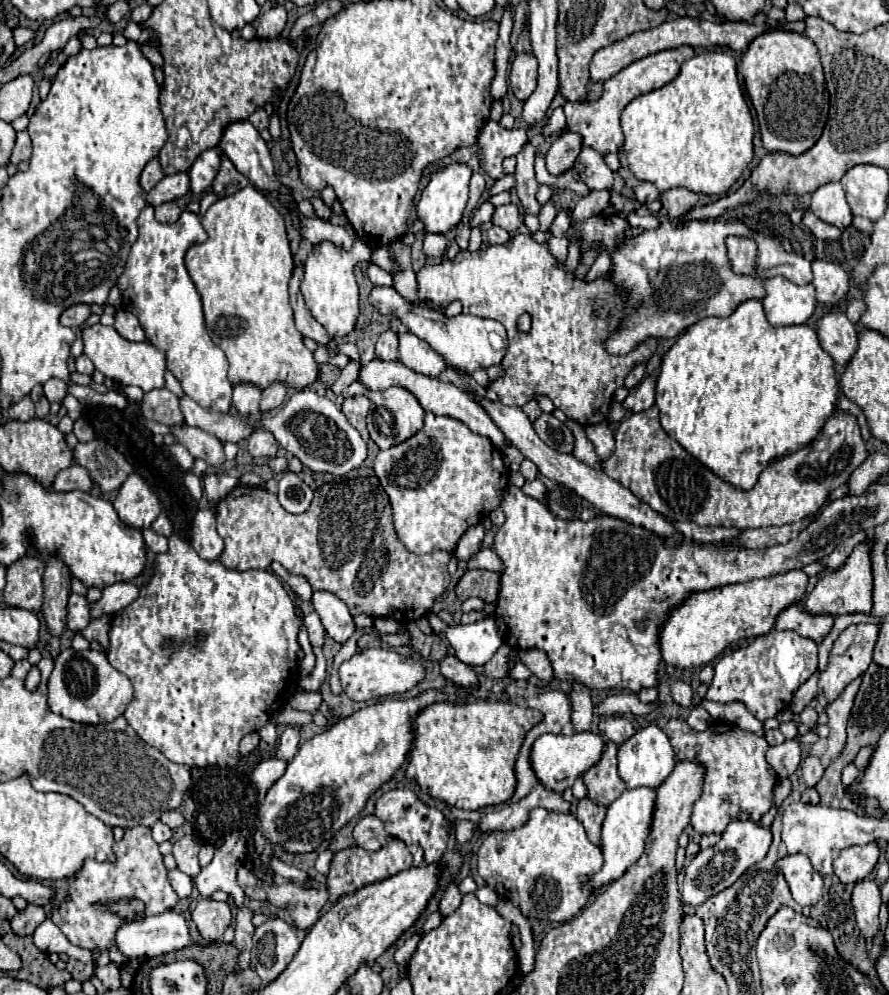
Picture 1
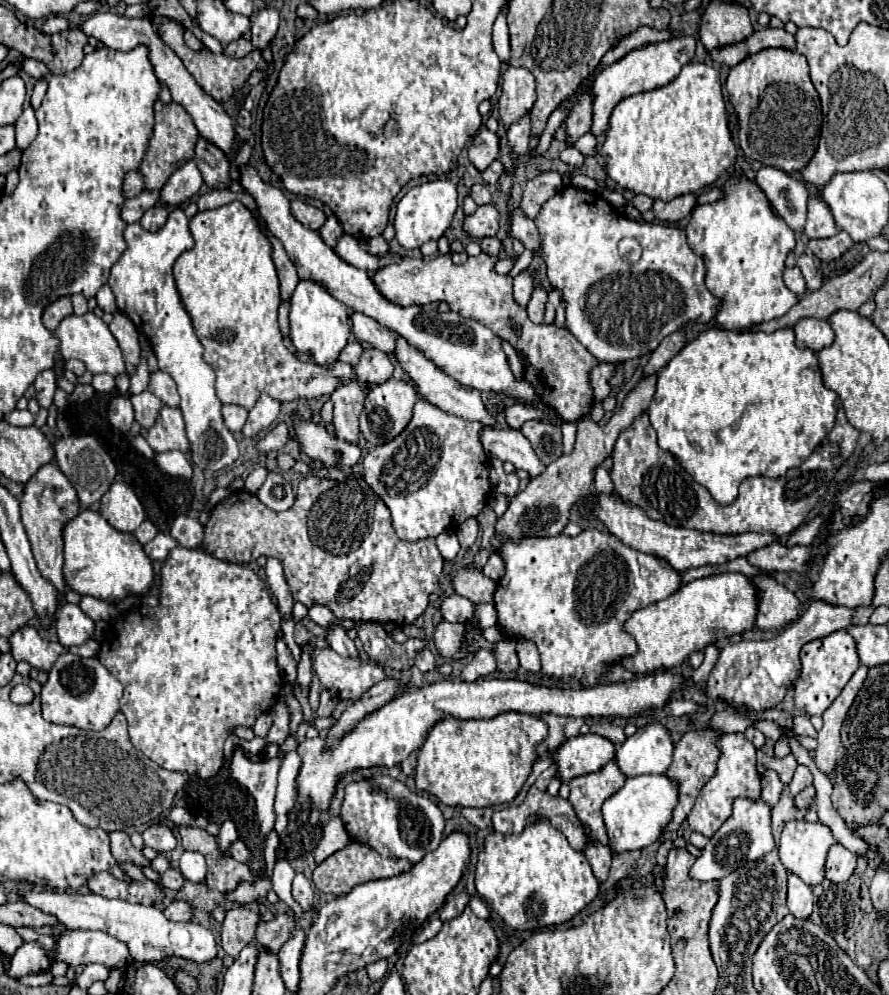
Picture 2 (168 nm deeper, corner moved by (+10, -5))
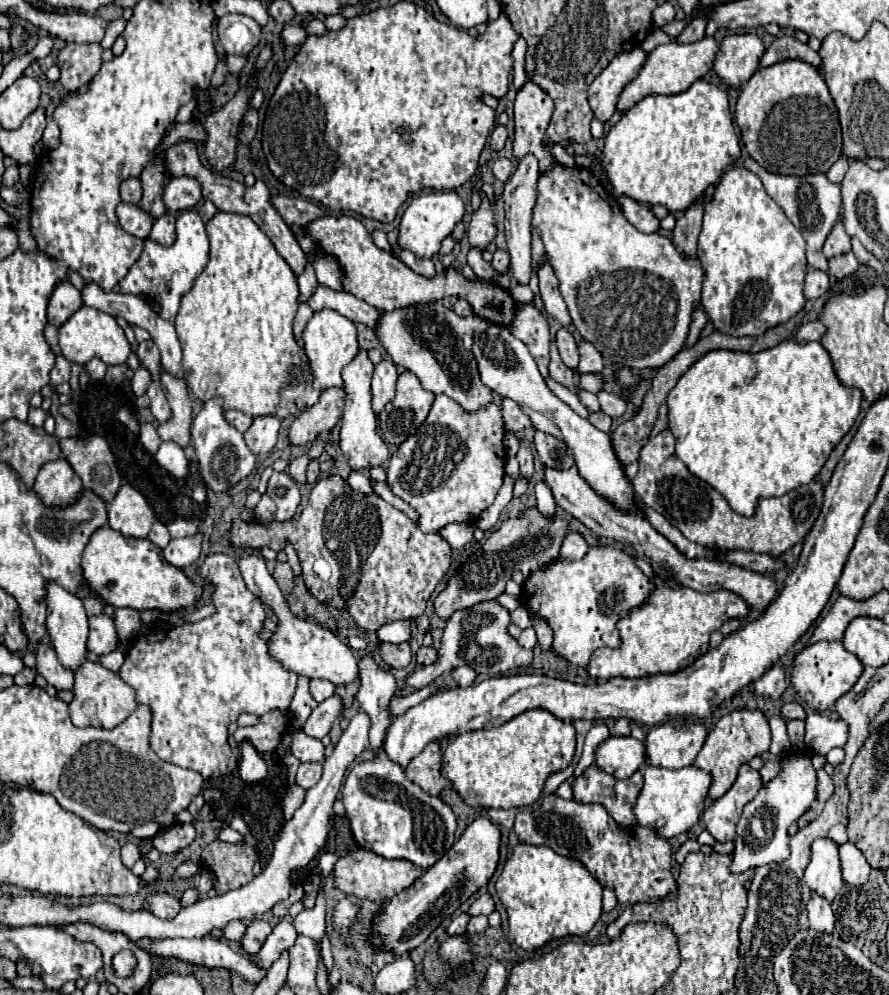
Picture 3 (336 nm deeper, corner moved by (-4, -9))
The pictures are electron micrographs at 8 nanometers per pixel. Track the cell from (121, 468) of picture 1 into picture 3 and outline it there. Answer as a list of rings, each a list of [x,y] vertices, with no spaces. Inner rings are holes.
[[[62,438],[60,450],[62,456],[74,468],[74,472],[80,476],[84,488],[94,490],[106,502],[110,502],[116,496],[120,488],[120,472],[114,464],[114,456],[104,438]]]

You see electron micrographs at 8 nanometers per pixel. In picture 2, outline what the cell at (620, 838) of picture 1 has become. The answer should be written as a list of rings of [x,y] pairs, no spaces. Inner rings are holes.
[[[644,774],[644,776],[628,778],[626,784],[614,796],[610,796],[602,806],[608,846],[612,854],[624,854],[638,848],[642,850],[652,842],[660,840],[662,828],[668,824],[670,814],[676,806],[676,800],[678,800],[676,784],[664,774],[662,776]]]

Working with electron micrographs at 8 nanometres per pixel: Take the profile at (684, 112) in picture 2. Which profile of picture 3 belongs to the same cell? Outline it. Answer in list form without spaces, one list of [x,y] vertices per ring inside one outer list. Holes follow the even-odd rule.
[[[696,80],[686,92],[676,96],[646,96],[626,110],[618,124],[604,138],[604,166],[614,194],[628,196],[640,204],[662,204],[668,212],[686,210],[708,186],[716,184],[722,172],[740,156],[740,142],[734,134],[726,92],[706,80]]]

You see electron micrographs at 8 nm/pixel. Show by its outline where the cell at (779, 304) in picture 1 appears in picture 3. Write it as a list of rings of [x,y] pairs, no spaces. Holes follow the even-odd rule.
[[[738,166],[728,168],[714,192],[712,202],[704,206],[704,224],[698,238],[698,260],[704,268],[702,306],[714,328],[728,336],[760,336],[766,330],[788,322],[804,308],[802,284],[806,276],[806,242],[788,220],[784,210],[766,194],[762,180]]]

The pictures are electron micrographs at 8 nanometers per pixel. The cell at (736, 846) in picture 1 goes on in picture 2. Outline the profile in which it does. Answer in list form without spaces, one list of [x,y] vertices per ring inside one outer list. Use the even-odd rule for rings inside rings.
[[[746,798],[734,800],[732,816],[720,826],[720,830],[710,838],[702,854],[696,858],[694,866],[690,868],[690,878],[698,882],[712,882],[728,876],[738,868],[738,862],[758,860],[766,856],[774,848],[774,838],[770,830],[770,806],[766,806],[762,800],[750,802]]]

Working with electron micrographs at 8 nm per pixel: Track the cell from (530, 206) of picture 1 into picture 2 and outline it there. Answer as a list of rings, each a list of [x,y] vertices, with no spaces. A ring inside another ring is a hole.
[[[518,206],[516,210],[512,210],[512,222],[510,222],[510,234],[514,238],[518,238],[526,248],[532,248],[534,252],[538,252],[540,248],[540,234],[538,228],[534,224],[532,218],[528,218],[522,208]]]

